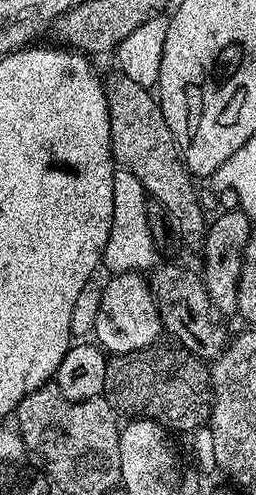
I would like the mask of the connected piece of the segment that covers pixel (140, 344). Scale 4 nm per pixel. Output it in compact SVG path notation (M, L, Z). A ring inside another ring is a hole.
M141 272L116 273L111 281L101 286L99 314L92 337L107 354L131 353L155 344L163 336L162 320L158 314L158 301L150 289L150 282Z

